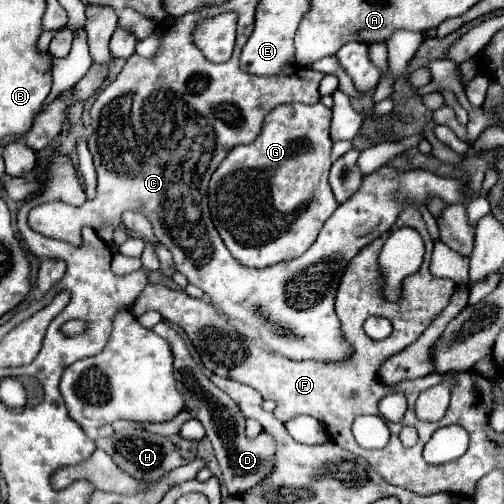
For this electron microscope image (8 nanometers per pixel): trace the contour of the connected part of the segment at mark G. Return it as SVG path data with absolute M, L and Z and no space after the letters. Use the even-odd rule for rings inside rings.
M281 104L265 116L263 130L251 144L239 144L213 172L209 210L213 224L235 260L249 268L301 256L317 238L325 220L337 210L329 188L331 108L317 104Z

